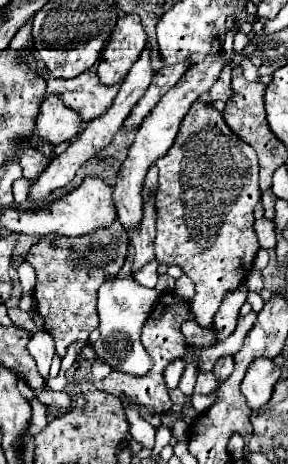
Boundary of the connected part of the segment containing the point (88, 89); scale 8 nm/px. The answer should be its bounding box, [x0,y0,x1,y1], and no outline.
[37,60,119,122]

